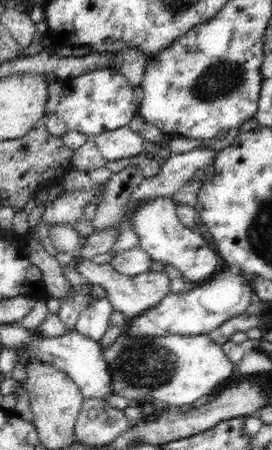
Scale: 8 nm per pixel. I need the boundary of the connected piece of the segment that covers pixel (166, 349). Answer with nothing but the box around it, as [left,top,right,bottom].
[102,335,235,407]

